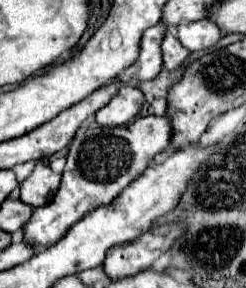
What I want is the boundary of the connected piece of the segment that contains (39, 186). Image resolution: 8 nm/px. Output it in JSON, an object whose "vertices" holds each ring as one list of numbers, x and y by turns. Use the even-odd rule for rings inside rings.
{"vertices":[[37,162,35,170,29,174,25,182,21,182,21,202,29,204,31,208,39,208,51,202,55,196,55,190,59,188,61,174,51,172,49,166]]}

